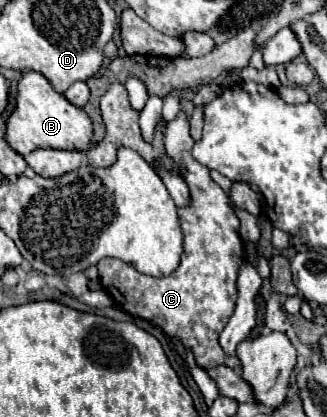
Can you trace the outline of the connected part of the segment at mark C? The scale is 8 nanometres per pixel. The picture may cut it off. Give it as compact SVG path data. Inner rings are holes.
M182 109L178 117L166 125L164 133L166 153L184 169L184 179L192 195L192 205L178 209L184 233L184 255L180 267L172 275L158 279L138 273L132 265L120 259L102 259L98 261L98 273L104 291L112 297L116 307L160 325L170 337L178 337L194 351L196 363L202 369L216 365L240 369L240 359L226 355L218 343L218 335L226 327L236 305L236 267L244 257L242 239L238 235L240 221L230 207L228 195L212 181L210 171L192 159L192 143L194 139L190 137L188 117Z

